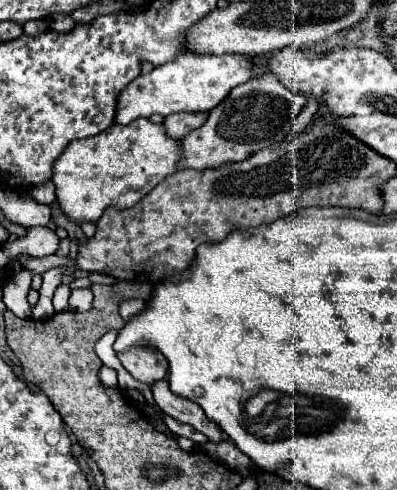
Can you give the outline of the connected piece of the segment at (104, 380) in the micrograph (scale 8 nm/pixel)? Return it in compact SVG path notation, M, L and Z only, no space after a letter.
M102 366L100 372L98 372L98 378L100 378L100 384L102 384L104 388L112 388L112 390L118 390L120 394L126 394L124 390L118 388L118 382L116 382L116 370Z

